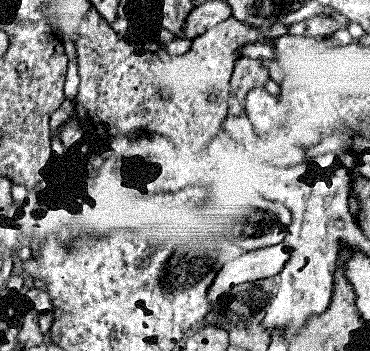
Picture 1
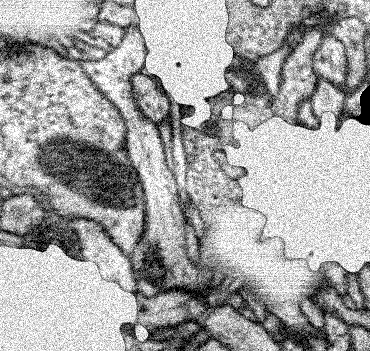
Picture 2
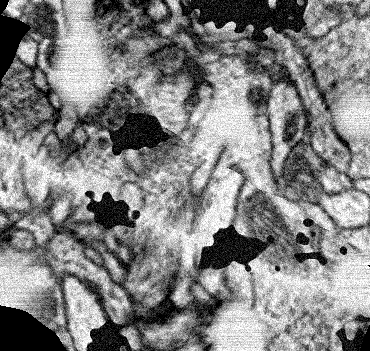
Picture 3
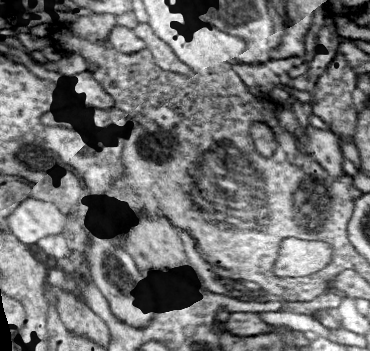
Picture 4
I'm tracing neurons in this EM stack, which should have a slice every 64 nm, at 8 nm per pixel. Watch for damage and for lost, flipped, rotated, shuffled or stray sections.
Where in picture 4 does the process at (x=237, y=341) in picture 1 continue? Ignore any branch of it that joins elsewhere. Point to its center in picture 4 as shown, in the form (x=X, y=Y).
(x=56, y=248)

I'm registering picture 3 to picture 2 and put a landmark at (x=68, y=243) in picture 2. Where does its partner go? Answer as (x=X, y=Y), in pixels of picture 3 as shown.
(x=290, y=169)

